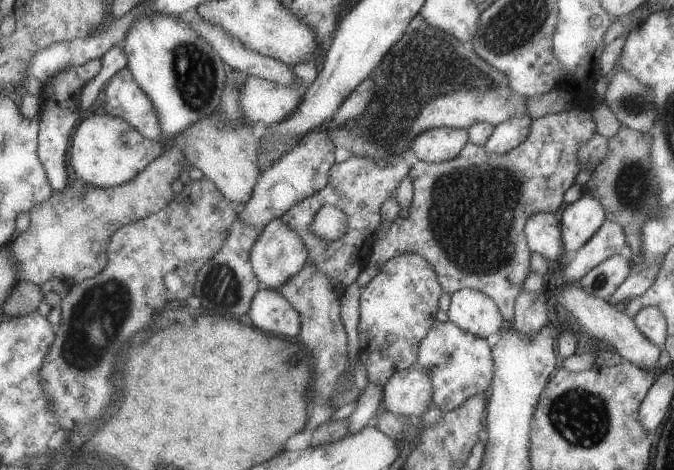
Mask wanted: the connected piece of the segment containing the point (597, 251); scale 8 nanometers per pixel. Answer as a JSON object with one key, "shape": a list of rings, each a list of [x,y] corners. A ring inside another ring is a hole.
{"shape":[[[605,220],[581,248],[569,255],[569,262],[558,272],[556,286],[565,286],[569,282],[579,283],[591,268],[619,254],[625,243],[623,230],[616,223]]]}

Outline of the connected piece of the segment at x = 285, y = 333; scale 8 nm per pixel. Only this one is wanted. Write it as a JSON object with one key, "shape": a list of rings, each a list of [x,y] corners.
{"shape":[[[267,287],[257,292],[249,317],[252,325],[265,333],[300,340],[303,330],[301,314],[277,289]]]}

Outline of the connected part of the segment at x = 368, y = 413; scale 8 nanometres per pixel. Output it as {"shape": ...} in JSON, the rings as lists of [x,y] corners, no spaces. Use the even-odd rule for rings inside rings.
{"shape":[[[369,384],[361,392],[355,410],[347,419],[349,426],[349,435],[357,434],[359,430],[363,430],[365,426],[374,423],[375,417],[381,409],[381,404],[385,400],[385,388],[381,384]]]}

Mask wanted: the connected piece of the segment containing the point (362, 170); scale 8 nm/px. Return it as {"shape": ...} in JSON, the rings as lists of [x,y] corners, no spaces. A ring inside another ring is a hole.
{"shape":[[[407,152],[405,156],[395,156],[393,164],[387,160],[381,163],[379,160],[358,155],[349,157],[345,162],[333,166],[330,182],[320,193],[299,202],[281,218],[308,246],[310,262],[313,262],[321,273],[337,280],[343,290],[352,286],[359,274],[372,263],[372,251],[382,229],[383,204],[397,194],[405,178],[410,176],[412,167],[407,160],[409,154],[411,152]],[[329,205],[341,208],[349,218],[347,235],[337,241],[325,241],[323,237],[312,232],[312,223],[317,212]]]}

